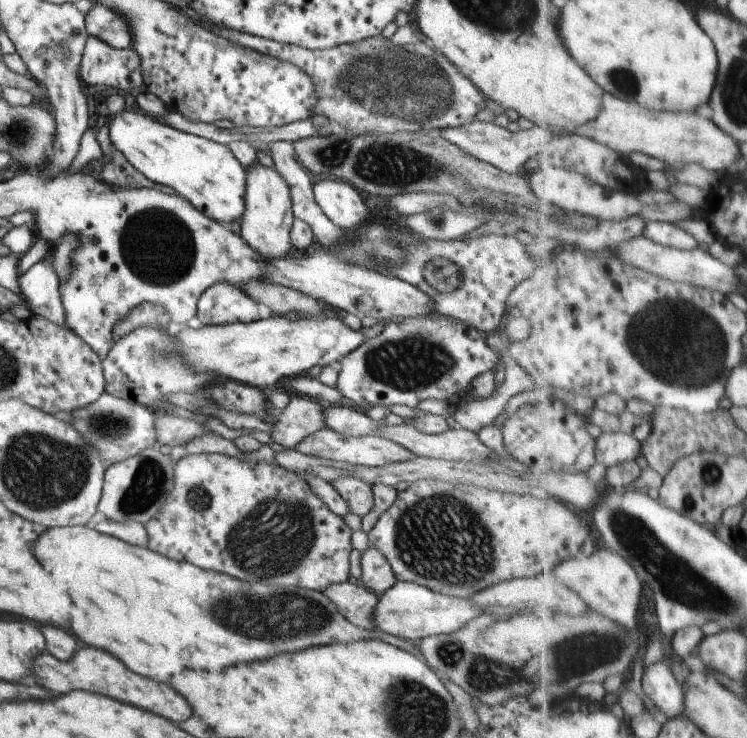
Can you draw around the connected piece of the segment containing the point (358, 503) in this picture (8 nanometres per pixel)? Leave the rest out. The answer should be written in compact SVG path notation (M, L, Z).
M343 477L331 483L337 494L346 502L349 512L362 518L373 506L371 486L361 479Z

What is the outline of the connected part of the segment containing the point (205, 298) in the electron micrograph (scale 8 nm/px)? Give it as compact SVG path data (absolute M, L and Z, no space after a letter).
M226 281L207 287L196 302L196 316L203 325L250 323L259 320L257 304L239 286Z

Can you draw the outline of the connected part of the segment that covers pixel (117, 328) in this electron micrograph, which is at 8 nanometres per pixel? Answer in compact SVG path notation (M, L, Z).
M141 303L139 306L134 306L123 318L114 322L110 332L112 342L142 327L165 329L169 322L170 317L163 305Z

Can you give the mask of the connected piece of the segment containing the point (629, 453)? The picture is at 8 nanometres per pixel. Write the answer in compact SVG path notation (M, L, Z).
M603 433L596 441L596 460L606 468L637 460L642 443L631 434Z

